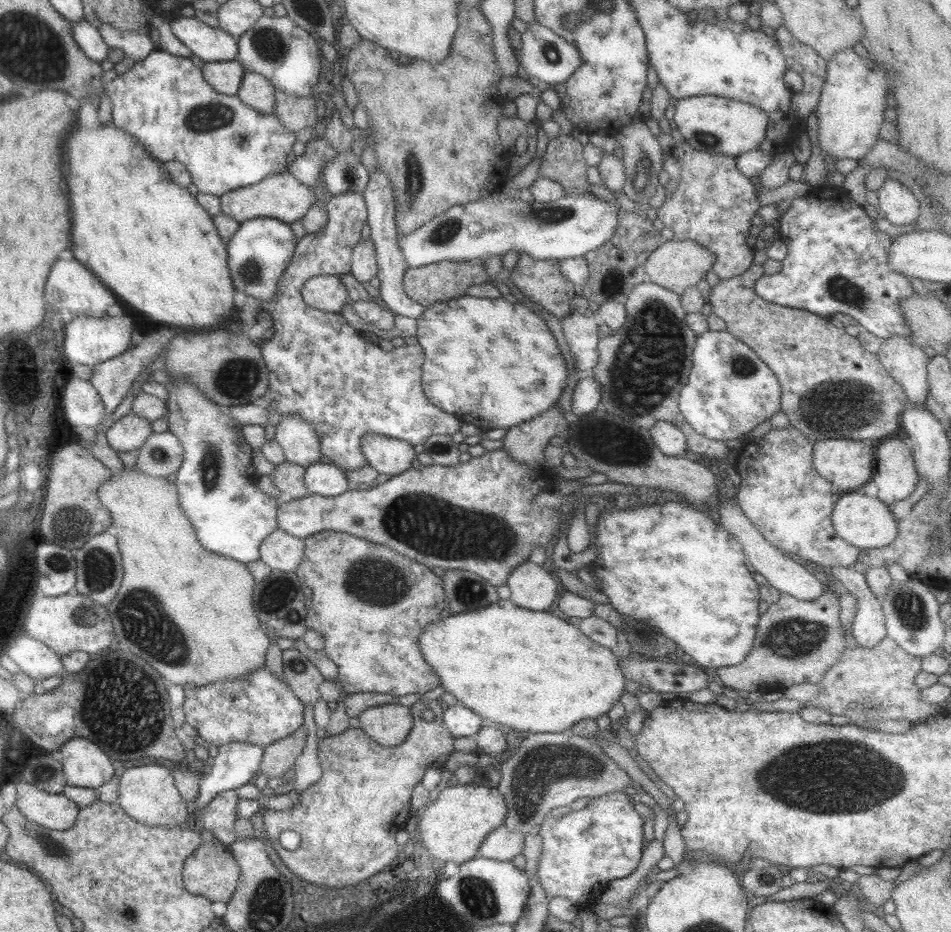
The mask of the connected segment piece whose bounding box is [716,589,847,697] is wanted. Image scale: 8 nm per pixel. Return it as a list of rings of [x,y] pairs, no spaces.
[[[827,589],[825,594],[812,600],[798,600],[788,594],[780,594],[773,604],[769,604],[768,611],[762,614],[758,626],[756,626],[756,638],[752,650],[740,664],[736,666],[720,667],[716,669],[720,676],[720,682],[724,688],[736,689],[747,697],[756,697],[756,694],[770,692],[784,692],[792,685],[810,683],[819,684],[824,673],[836,664],[844,649],[845,630],[842,629],[839,615],[841,602],[839,598]]]

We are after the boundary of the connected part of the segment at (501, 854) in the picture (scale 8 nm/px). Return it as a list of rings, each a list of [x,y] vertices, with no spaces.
[[[502,825],[490,832],[480,845],[479,856],[506,862],[522,853],[525,836],[507,829],[506,826]]]

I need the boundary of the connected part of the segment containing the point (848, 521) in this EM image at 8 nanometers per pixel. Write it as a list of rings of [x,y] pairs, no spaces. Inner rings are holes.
[[[861,491],[844,493],[837,499],[831,519],[836,534],[860,550],[884,548],[894,541],[899,531],[892,507]]]

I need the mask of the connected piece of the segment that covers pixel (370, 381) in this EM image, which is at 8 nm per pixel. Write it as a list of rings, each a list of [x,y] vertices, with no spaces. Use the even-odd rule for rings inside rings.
[[[363,193],[332,195],[327,200],[326,209],[329,218],[324,230],[306,234],[298,241],[294,256],[278,281],[276,297],[270,299],[264,307],[272,318],[274,328],[272,338],[260,347],[270,382],[265,396],[271,399],[268,411],[276,408],[282,417],[300,414],[301,418],[314,426],[314,432],[320,440],[320,452],[330,458],[333,465],[336,464],[343,471],[358,470],[368,465],[368,459],[364,457],[360,446],[360,440],[366,433],[398,438],[412,445],[424,445],[426,439],[434,434],[456,434],[462,422],[458,416],[444,412],[426,398],[422,388],[422,363],[425,355],[418,342],[410,340],[404,346],[385,352],[380,346],[366,342],[359,330],[348,325],[341,312],[319,311],[304,302],[301,290],[309,278],[350,273],[352,251],[361,240],[364,225],[368,223]]]

